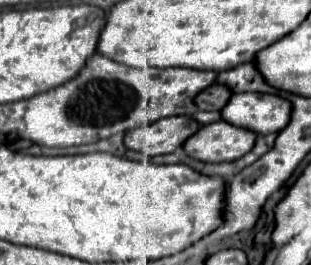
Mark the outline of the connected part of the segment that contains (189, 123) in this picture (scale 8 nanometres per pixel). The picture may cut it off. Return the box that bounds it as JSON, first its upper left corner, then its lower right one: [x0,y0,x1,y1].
[124,116,200,156]

